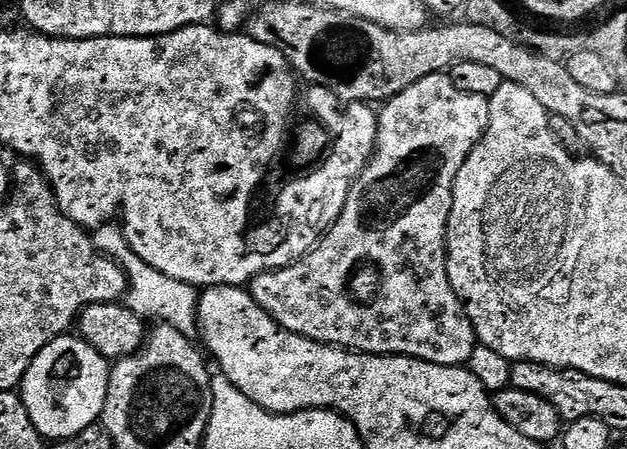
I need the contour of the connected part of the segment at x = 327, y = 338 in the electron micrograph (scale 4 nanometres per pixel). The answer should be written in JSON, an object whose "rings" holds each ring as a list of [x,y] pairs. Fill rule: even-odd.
{"rings":[[[436,74],[421,78],[421,82],[413,82],[401,94],[397,94],[392,100],[386,101],[378,113],[379,129],[377,130],[377,142],[375,152],[367,163],[367,168],[361,170],[359,177],[351,183],[349,198],[345,202],[345,210],[341,210],[341,218],[337,218],[335,225],[326,232],[322,240],[315,245],[315,249],[303,256],[295,264],[286,264],[275,272],[267,271],[261,274],[249,285],[251,297],[261,306],[261,310],[268,312],[279,327],[289,330],[298,336],[309,338],[318,344],[334,344],[337,348],[346,348],[348,352],[365,352],[369,356],[412,356],[414,360],[424,360],[430,364],[440,364],[457,368],[468,363],[471,359],[477,341],[475,328],[471,325],[471,319],[467,317],[463,307],[463,301],[453,290],[449,280],[447,269],[447,223],[453,206],[453,182],[465,166],[465,158],[479,144],[479,140],[485,134],[489,126],[489,114],[491,102],[488,97],[481,94],[465,94],[453,86],[450,75]],[[371,272],[379,279],[379,288],[371,288]]]}

